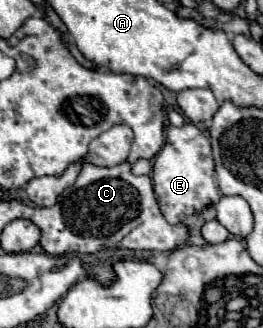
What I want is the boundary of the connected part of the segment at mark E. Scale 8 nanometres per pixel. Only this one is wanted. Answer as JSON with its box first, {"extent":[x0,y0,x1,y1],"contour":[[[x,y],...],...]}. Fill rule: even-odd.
{"extent":[154,122,222,225],"contour":[[[190,122],[182,127],[166,129],[166,145],[156,155],[154,163],[154,193],[160,203],[160,211],[168,223],[178,225],[182,219],[192,215],[194,211],[202,211],[204,207],[220,201],[222,193],[216,185],[216,171],[208,132],[197,128]]]}

